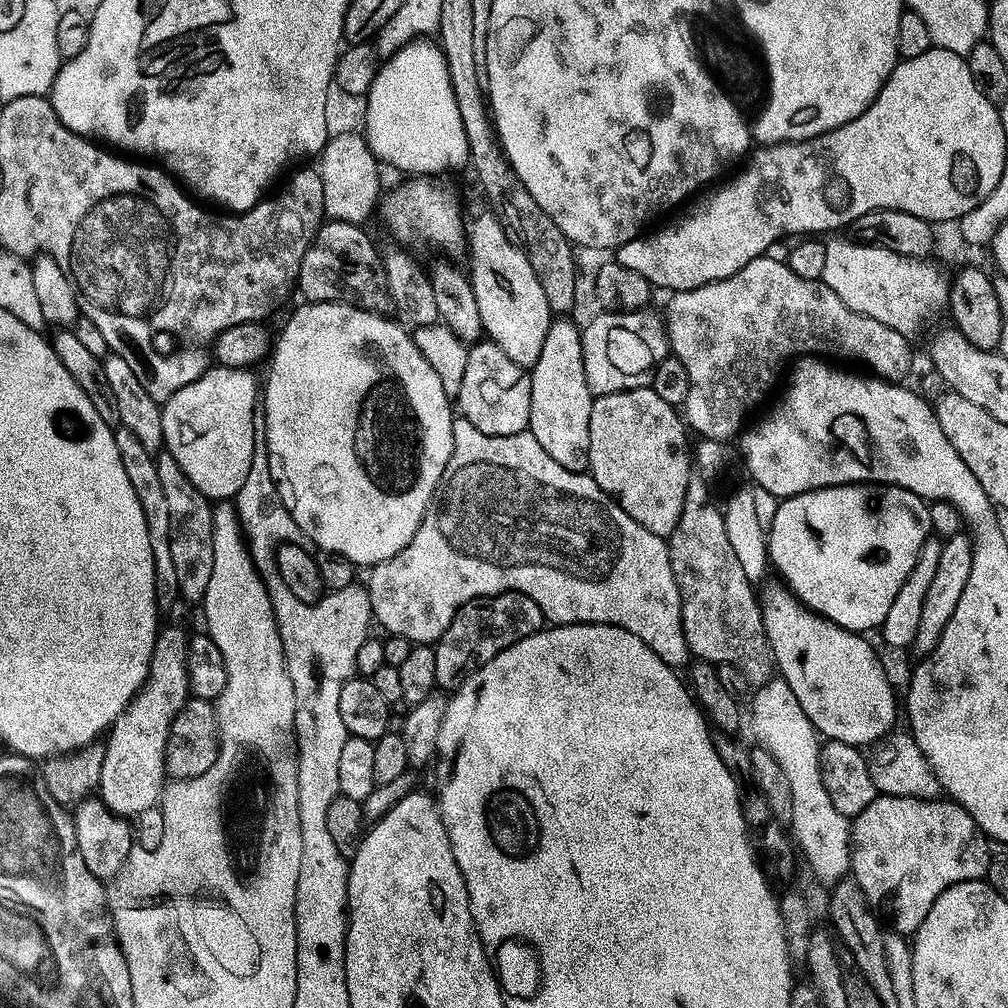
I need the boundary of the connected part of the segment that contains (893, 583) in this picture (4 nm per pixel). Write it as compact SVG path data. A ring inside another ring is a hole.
M840 484L837 488L819 488L813 492L803 492L797 496L789 496L781 499L776 508L776 513L772 516L771 522L767 525L767 546L768 559L771 567L776 567L776 572L781 581L786 585L789 592L811 612L826 617L830 622L842 626L851 632L868 634L868 631L879 629L880 624L886 618L886 613L890 611L890 606L894 602L894 594L898 594L898 589L902 582L906 582L906 574L910 574L910 569L914 567L916 555L921 546L930 539L930 525L928 523L928 504L923 496L915 496L910 490L905 488L894 488L891 486L869 486L863 484Z

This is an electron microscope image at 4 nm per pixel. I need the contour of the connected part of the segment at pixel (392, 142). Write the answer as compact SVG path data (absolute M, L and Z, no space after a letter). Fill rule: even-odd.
M419 38L409 41L408 44L402 46L394 55L387 57L379 65L373 84L367 92L366 114L363 131L366 133L366 139L370 150L379 161L384 161L396 166L403 174L436 174L432 172L448 172L451 168L460 168L469 163L468 159L468 143L466 142L466 130L462 130L462 114L458 114L458 102L454 98L454 86L450 82L450 70L448 63L444 57L444 52L439 43L433 42L428 38Z

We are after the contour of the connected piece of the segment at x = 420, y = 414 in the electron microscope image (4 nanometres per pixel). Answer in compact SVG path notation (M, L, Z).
M301 303L301 308L292 312L292 317L284 324L280 337L276 336L270 352L272 365L268 368L268 381L262 384L262 436L267 440L267 451L274 457L275 463L284 471L284 480L292 491L290 511L294 522L310 537L317 549L342 554L350 563L363 566L375 566L383 560L394 558L414 538L418 526L436 493L442 470L450 462L454 450L454 404L442 390L438 374L430 367L430 362L422 358L422 350L414 346L412 332L403 323L395 324L387 320L387 315L367 312L352 304L309 304Z

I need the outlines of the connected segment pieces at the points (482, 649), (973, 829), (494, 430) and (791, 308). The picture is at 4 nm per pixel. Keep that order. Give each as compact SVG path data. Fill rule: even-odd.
M499 592L493 596L479 596L466 602L456 611L450 626L436 641L434 647L434 678L436 688L455 690L468 680L486 662L490 662L511 644L532 636L545 627L546 621L538 602L521 592Z
M877 795L876 800L870 802L866 810L862 810L855 819L851 821L851 875L854 877L857 886L866 894L866 898L873 902L884 900L887 896L896 895L896 928L900 934L914 934L926 922L926 914L930 914L930 906L934 906L936 899L941 896L947 888L955 884L961 884L967 880L981 879L987 873L990 863L988 856L989 837L985 836L982 829L976 825L974 818L963 806L948 798L937 798L935 800L919 800L909 796L881 796Z
M477 342L468 350L466 371L456 397L456 406L461 417L484 434L509 436L527 429L531 389L532 378L525 369L510 362L510 358L506 358L496 344Z
M764 255L746 262L746 266L730 274L730 278L715 280L685 292L674 292L667 298L668 346L671 355L686 366L686 375L690 378L690 390L682 405L682 416L687 427L693 433L696 431L695 435L700 438L728 442L732 435L735 437L745 427L744 419L775 386L784 363L786 368L789 362L797 358L819 354L824 358L841 356L844 360L857 360L873 368L879 379L889 382L903 381L903 376L912 368L909 337L898 330L890 330L890 326L866 314L850 310L850 306L846 306L842 298L838 298L838 294L824 284L823 279L798 278L788 263L774 262Z

